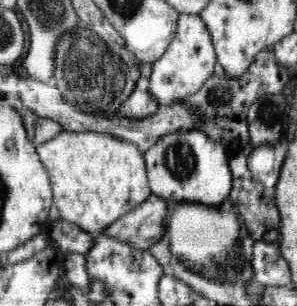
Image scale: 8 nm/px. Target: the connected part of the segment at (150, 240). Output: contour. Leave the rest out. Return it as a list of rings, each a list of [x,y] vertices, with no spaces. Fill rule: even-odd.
[[[152,195],[136,210],[123,215],[119,222],[112,223],[104,235],[137,250],[148,250],[167,235],[168,203],[162,197]]]

